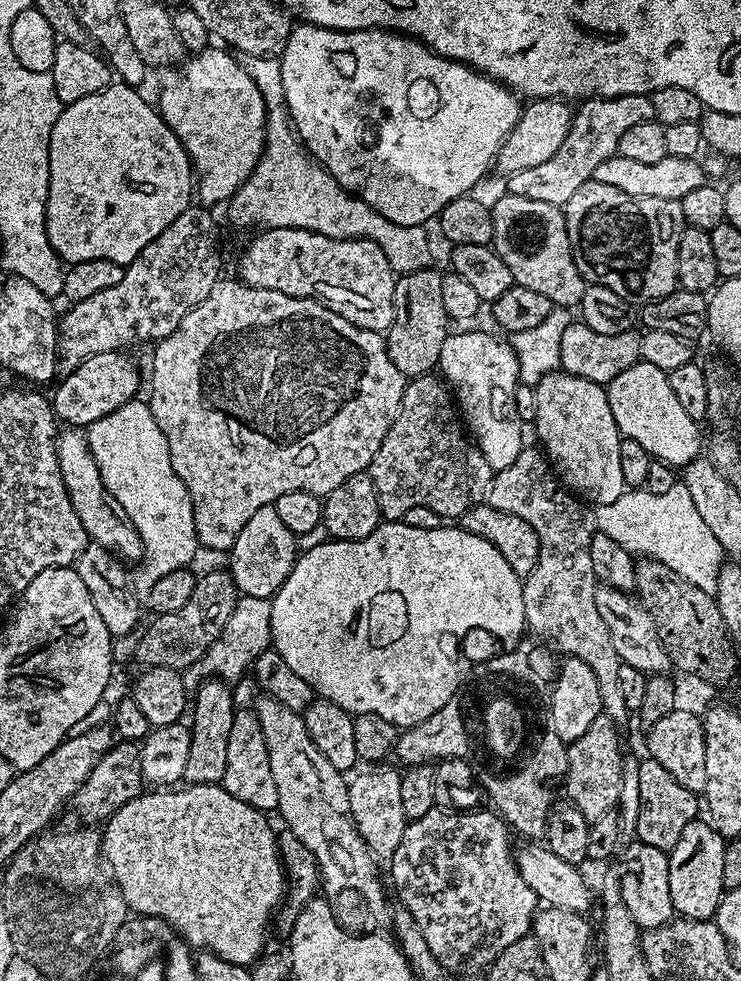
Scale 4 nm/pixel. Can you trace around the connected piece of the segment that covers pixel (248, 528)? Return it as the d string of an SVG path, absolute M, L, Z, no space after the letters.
M274 506L260 508L242 526L238 538L234 538L234 546L227 553L227 571L231 573L240 596L254 598L271 598L286 581L292 567L296 565L298 555L298 538L290 530L286 530L282 518L278 518L278 510Z

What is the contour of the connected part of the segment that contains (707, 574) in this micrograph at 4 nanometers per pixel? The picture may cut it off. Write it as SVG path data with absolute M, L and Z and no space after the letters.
M682 482L666 494L650 494L647 490L625 490L612 504L597 504L594 508L596 530L614 538L618 546L630 553L651 558L686 578L699 589L715 593L720 568L716 564L718 549L714 534L702 522L694 502Z

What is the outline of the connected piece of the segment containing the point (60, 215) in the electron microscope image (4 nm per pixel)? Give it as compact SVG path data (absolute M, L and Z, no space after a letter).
M113 82L108 87L103 88L98 94L90 94L90 98L78 98L78 102L67 105L61 111L58 122L54 122L54 130L50 134L50 150L48 151L48 161L50 162L50 178L48 179L48 197L46 198L46 238L50 238L50 246L59 254L61 261L69 265L78 262L90 262L94 258L106 258L110 262L118 262L125 266L132 263L139 252L174 218L178 218L180 212L189 208L194 200L194 173L192 161L188 158L188 151L182 146L182 142L170 130L170 126L160 117L159 111L152 108L139 96L135 87L123 82Z

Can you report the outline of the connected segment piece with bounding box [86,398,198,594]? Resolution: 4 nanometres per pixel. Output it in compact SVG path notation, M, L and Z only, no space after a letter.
M132 400L114 410L114 414L98 418L98 422L87 425L86 435L106 490L122 502L122 510L126 510L130 522L134 522L144 543L144 554L138 564L140 569L134 572L134 587L137 593L147 594L162 574L170 574L170 570L186 568L193 563L198 541L190 494L182 478L174 474L166 438L151 407L142 400Z

